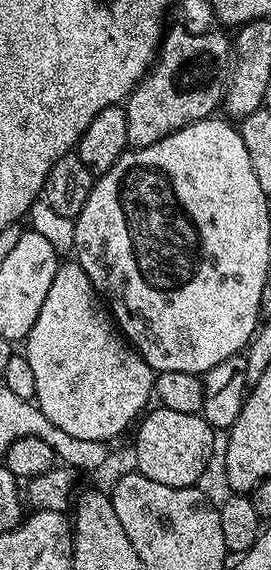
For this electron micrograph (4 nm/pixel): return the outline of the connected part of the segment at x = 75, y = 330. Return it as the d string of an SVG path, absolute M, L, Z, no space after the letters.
M77 261L60 262L53 285L49 285L49 297L45 297L41 313L37 313L37 321L27 334L25 346L33 378L37 380L34 402L41 413L45 413L57 429L65 429L69 437L85 437L85 441L112 441L131 422L132 426L152 402L156 372L121 334L93 281L89 281L89 273L85 273Z

